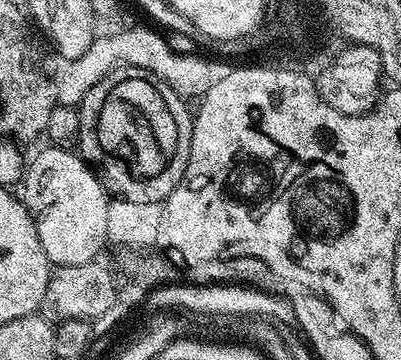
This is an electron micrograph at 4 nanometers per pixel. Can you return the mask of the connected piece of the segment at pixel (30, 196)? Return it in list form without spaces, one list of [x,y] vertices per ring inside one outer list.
[[[45,147],[34,161],[28,162],[23,174],[23,200],[28,207],[43,243],[46,256],[58,261],[83,261],[97,249],[107,226],[110,198],[107,190],[76,152]]]

